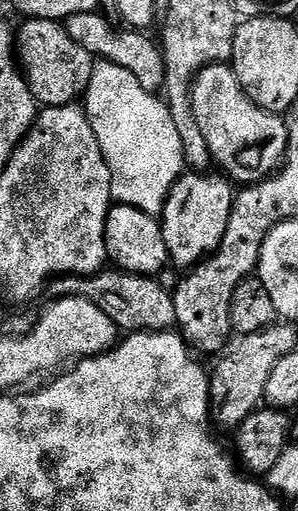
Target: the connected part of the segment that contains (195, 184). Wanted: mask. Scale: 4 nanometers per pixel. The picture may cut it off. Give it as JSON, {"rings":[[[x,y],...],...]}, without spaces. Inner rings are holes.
{"rings":[[[203,170],[184,171],[163,207],[161,223],[167,255],[170,263],[182,270],[190,270],[212,256],[225,238],[225,226],[229,226],[236,189],[226,175],[207,175],[211,174]]]}

